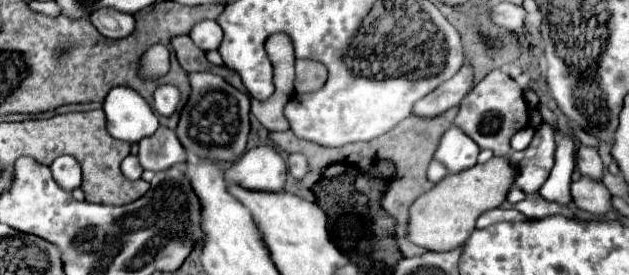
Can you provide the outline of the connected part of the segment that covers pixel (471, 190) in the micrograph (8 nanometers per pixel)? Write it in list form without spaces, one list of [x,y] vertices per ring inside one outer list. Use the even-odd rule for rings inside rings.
[[[493,156],[485,164],[475,164],[473,168],[467,168],[463,172],[447,174],[429,192],[413,202],[409,216],[409,240],[433,252],[447,252],[463,246],[475,230],[477,218],[483,212],[503,204],[513,178],[513,166],[507,156]]]

